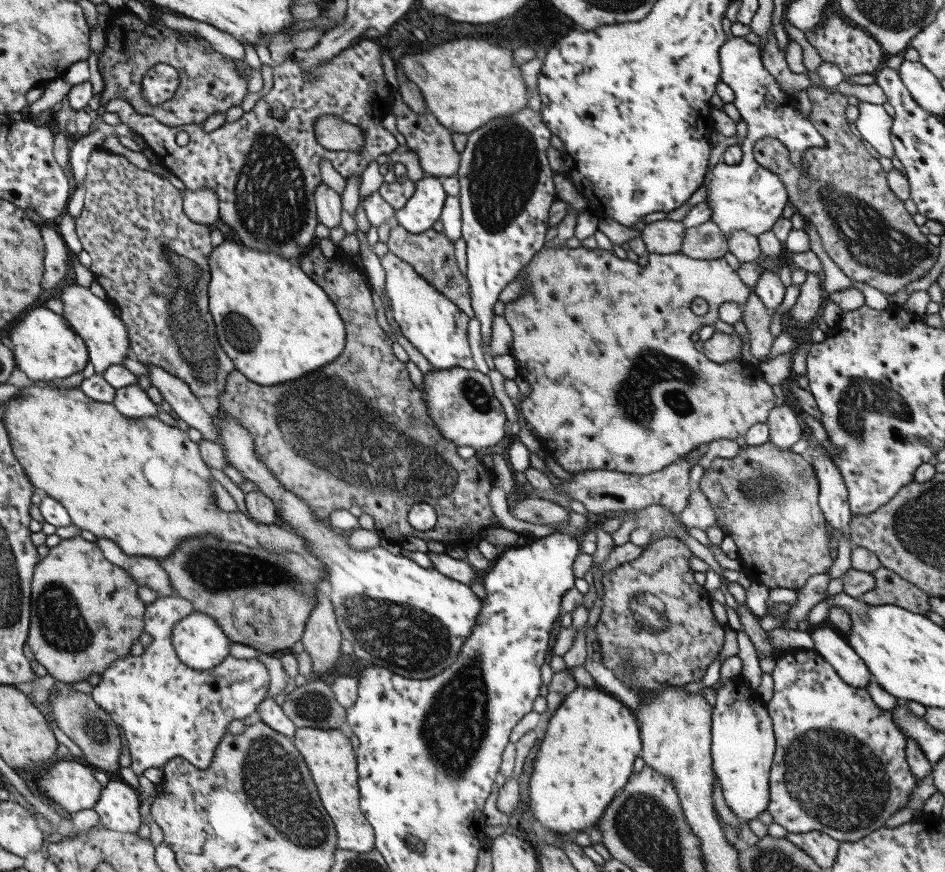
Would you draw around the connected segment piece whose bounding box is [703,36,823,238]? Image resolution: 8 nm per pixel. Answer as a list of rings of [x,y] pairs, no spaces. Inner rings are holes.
[[[731,36],[719,48],[719,64],[721,64],[721,80],[733,88],[737,108],[741,120],[747,124],[747,136],[743,138],[741,150],[743,158],[735,166],[715,164],[709,174],[705,174],[705,186],[709,188],[707,198],[711,206],[711,220],[719,224],[721,234],[727,238],[729,232],[741,230],[749,236],[761,236],[771,230],[775,220],[783,216],[783,208],[789,204],[789,194],[785,184],[781,184],[779,176],[763,168],[753,158],[753,144],[763,136],[773,136],[781,144],[789,148],[789,158],[793,164],[799,162],[799,154],[803,154],[811,146],[821,146],[823,136],[817,128],[797,110],[797,100],[793,94],[787,94],[779,88],[775,76],[771,76],[761,64],[761,48],[759,44],[749,44],[743,36]]]

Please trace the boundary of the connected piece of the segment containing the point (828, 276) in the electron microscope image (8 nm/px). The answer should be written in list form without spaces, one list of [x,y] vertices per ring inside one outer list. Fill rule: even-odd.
[[[805,224],[805,228],[803,228],[803,232],[807,234],[807,238],[809,238],[809,248],[811,248],[811,252],[817,256],[817,260],[821,262],[821,282],[823,282],[823,290],[825,290],[825,294],[837,294],[837,292],[845,292],[845,290],[849,290],[851,288],[851,278],[849,276],[845,276],[845,274],[841,274],[841,270],[825,256],[825,252],[823,252],[823,248],[821,248],[821,244],[819,244],[819,236],[817,236],[817,232],[813,230],[813,226],[811,224]]]

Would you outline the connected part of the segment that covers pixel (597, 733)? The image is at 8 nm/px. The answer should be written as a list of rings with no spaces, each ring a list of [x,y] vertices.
[[[575,688],[561,706],[549,716],[547,730],[539,742],[533,760],[533,772],[529,776],[529,814],[541,828],[539,832],[551,832],[557,836],[571,836],[573,832],[589,832],[595,826],[611,800],[625,788],[625,780],[633,772],[635,758],[641,756],[641,736],[635,724],[635,714],[625,708],[611,694],[601,688]]]

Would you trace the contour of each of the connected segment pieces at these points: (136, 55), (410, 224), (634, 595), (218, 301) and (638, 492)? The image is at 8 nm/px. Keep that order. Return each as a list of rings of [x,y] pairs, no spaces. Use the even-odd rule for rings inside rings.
[[[147,8],[151,18],[149,22],[139,20],[129,10],[115,10],[105,26],[105,48],[99,54],[97,70],[103,78],[103,92],[99,104],[105,106],[111,100],[125,100],[139,116],[153,116],[157,122],[177,128],[189,124],[205,124],[209,116],[225,114],[229,108],[239,108],[247,92],[247,78],[237,74],[235,60],[215,52],[203,36],[193,32],[171,30],[163,26],[159,8]],[[155,64],[169,64],[177,70],[179,86],[171,100],[149,108],[141,98],[141,78]]]
[[[423,176],[413,182],[415,192],[405,202],[403,208],[395,212],[395,222],[409,234],[429,232],[431,226],[439,220],[447,192],[439,178]]]
[[[661,536],[649,542],[635,560],[611,568],[601,578],[603,606],[599,620],[593,626],[597,644],[601,646],[601,664],[611,670],[613,676],[621,684],[625,684],[627,690],[633,690],[637,694],[649,694],[669,686],[679,688],[689,682],[701,682],[707,666],[721,650],[725,628],[719,626],[711,614],[709,592],[693,580],[695,572],[691,572],[687,564],[691,556],[693,554],[681,540],[673,536]]]
[[[223,242],[209,254],[209,276],[207,298],[209,314],[215,320],[217,344],[231,360],[233,368],[245,376],[245,380],[267,388],[291,384],[341,356],[347,336],[341,316],[325,292],[301,270],[295,270],[289,260],[283,260],[275,254],[247,250],[235,242]]]
[[[697,454],[681,456],[675,464],[665,466],[661,472],[649,474],[649,476],[631,476],[623,472],[605,472],[605,470],[593,470],[593,472],[581,472],[573,474],[569,478],[561,492],[567,492],[573,500],[581,502],[587,512],[591,514],[617,514],[625,510],[641,510],[649,504],[661,504],[663,508],[671,510],[673,516],[679,516],[681,510],[687,506],[687,498],[691,494],[689,488],[689,470],[697,464]]]

